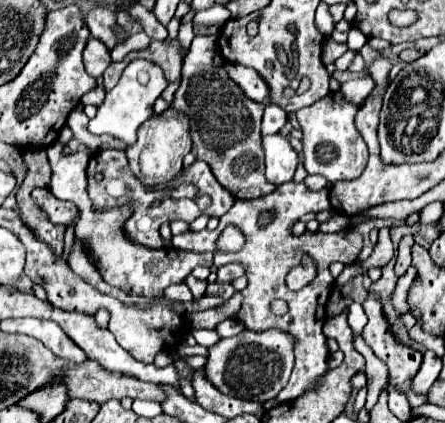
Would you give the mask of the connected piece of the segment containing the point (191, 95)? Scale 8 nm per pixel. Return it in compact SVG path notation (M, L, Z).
M216 34L196 36L192 40L182 66L182 82L170 106L190 118L192 154L210 166L216 180L230 190L234 198L260 198L276 190L276 186L264 178L264 152L260 138L264 104L244 98L242 90L228 78L228 74L224 74L224 68L212 66L216 54Z

